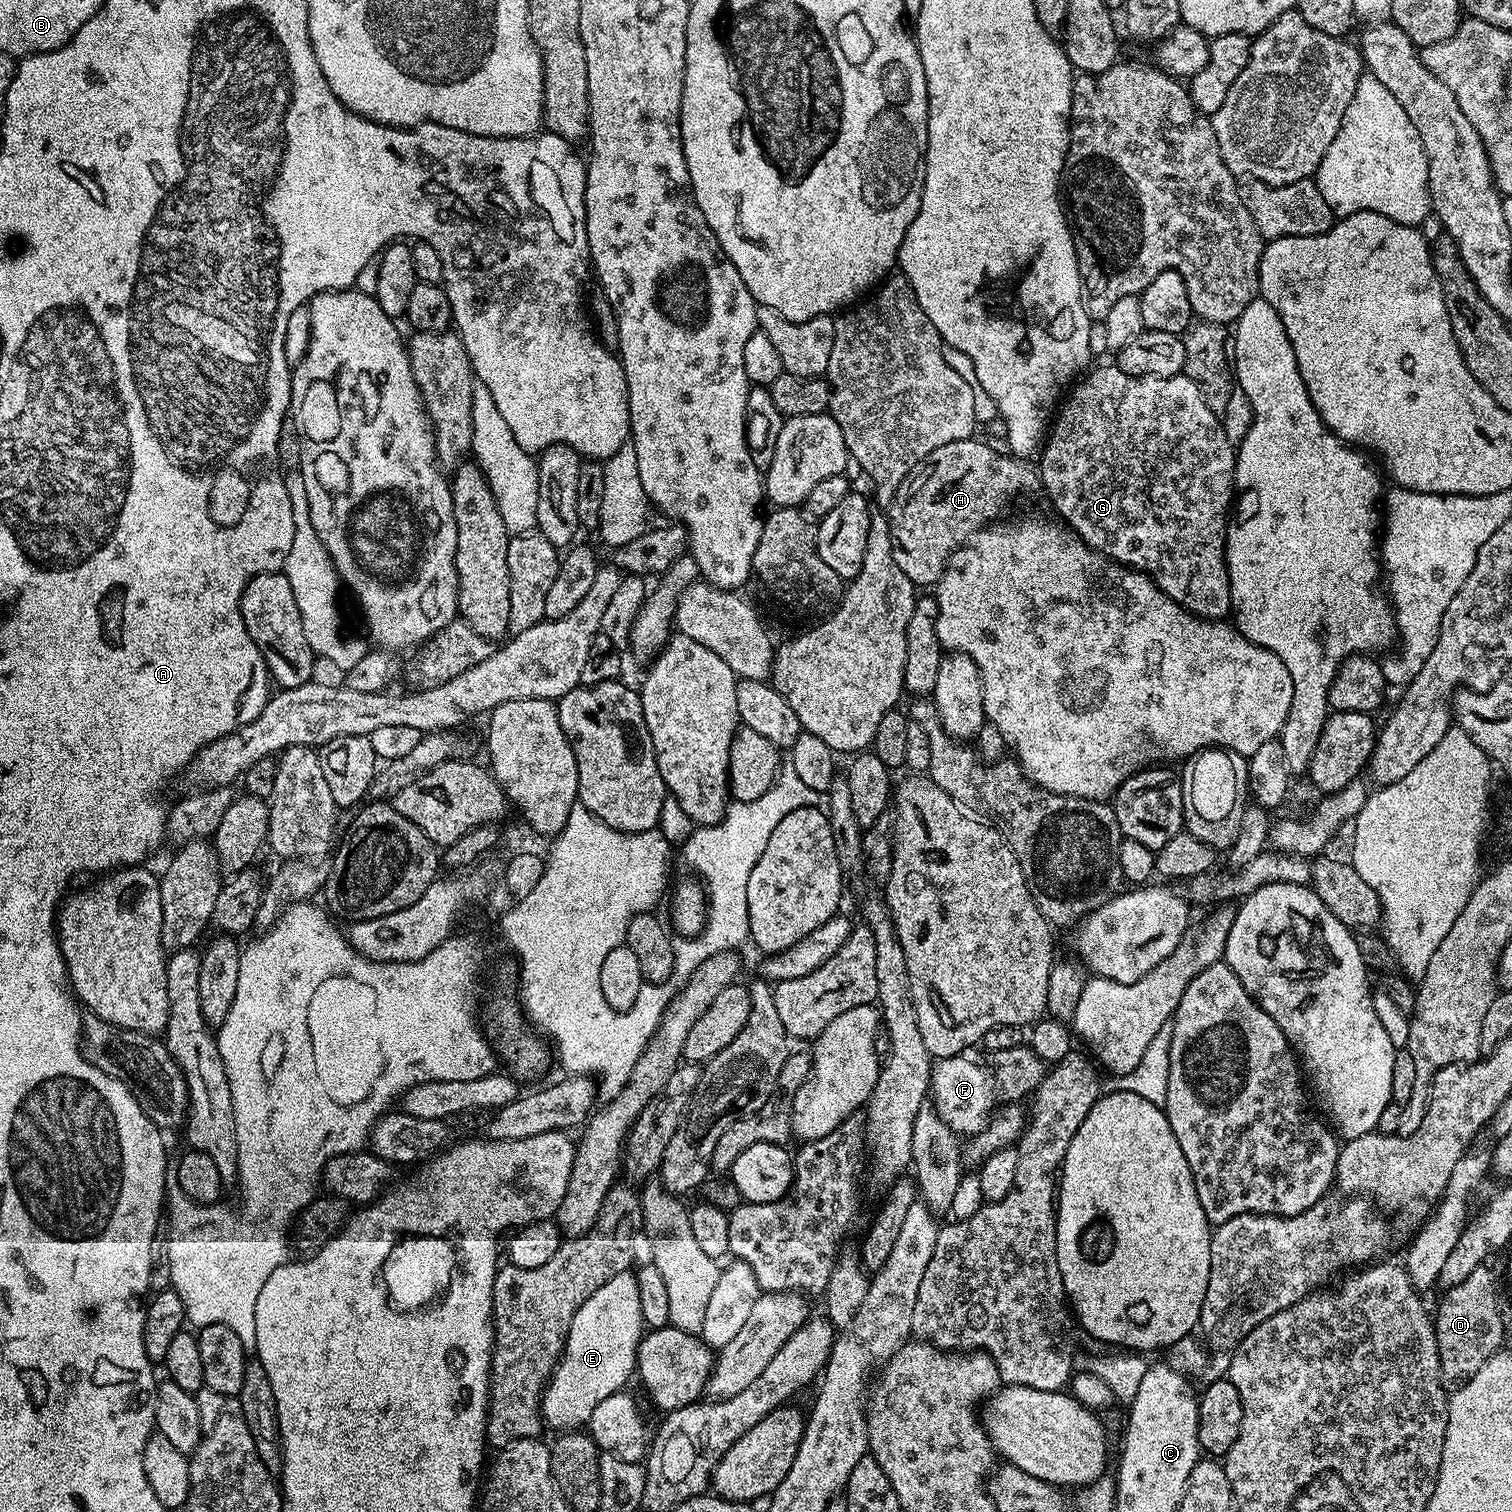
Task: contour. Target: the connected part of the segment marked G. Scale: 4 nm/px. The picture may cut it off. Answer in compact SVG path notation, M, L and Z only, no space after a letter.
M1115 366L1094 368L1071 389L1073 392L1072 397L1070 397L1071 392L1067 397L1068 405L1065 408L1063 405L1059 409L1051 425L1050 435L1038 457L1038 480L1042 485L1042 492L1044 488L1049 502L1056 507L1055 515L1096 552L1109 556L1116 564L1124 564L1137 572L1147 572L1161 592L1165 592L1174 602L1178 602L1187 612L1200 617L1201 620L1223 621L1232 611L1228 563L1224 561L1224 537L1228 534L1230 509L1234 504L1236 483L1234 442L1226 434L1221 417L1206 406L1198 385L1186 375L1181 374L1170 378L1131 376Z

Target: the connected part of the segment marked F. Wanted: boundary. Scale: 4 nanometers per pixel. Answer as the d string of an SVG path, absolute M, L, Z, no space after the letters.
M961 1054L933 1063L930 1104L942 1118L942 1122L950 1126L950 1130L970 1138L988 1124L994 1112L992 1103L997 1103L998 1093L989 1069L984 1069L982 1065L967 1060L968 1058Z

